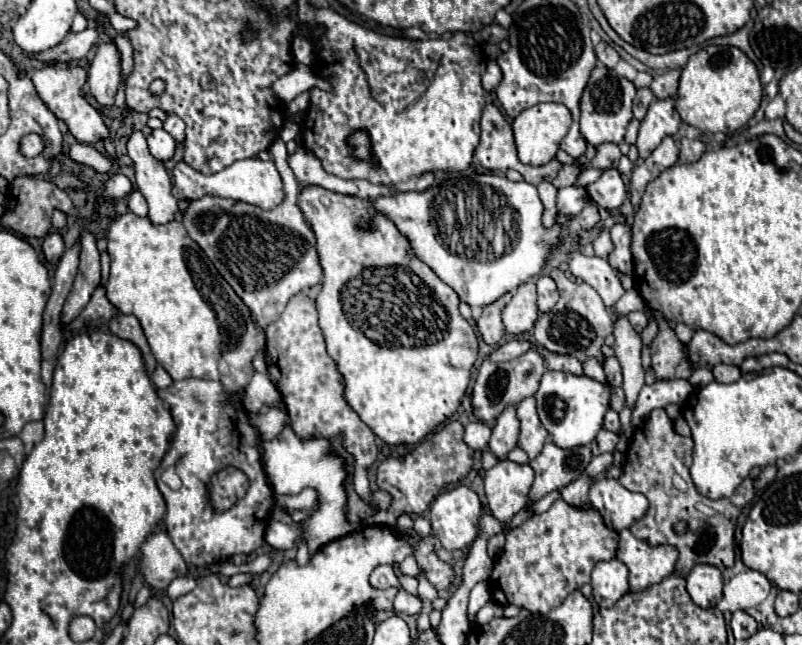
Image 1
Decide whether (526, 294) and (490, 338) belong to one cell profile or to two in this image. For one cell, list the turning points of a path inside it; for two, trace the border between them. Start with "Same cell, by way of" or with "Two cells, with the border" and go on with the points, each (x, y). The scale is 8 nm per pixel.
Two cells, with the border (506, 336), (505, 326), (501, 315), (504, 311), (504, 308), (510, 303), (510, 300), (513, 296), (513, 292)

